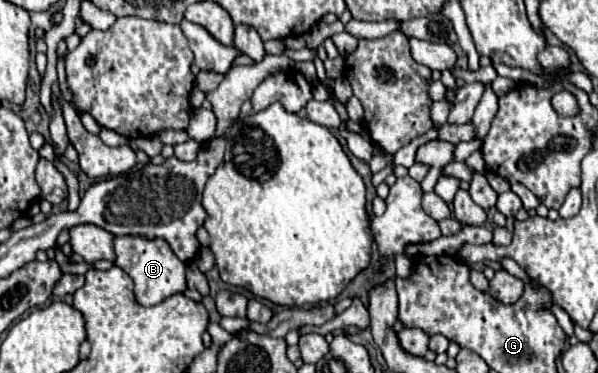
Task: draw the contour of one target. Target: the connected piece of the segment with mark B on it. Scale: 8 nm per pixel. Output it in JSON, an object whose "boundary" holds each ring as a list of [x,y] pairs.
{"boundary":[[[117,236],[115,238],[115,264],[125,270],[135,282],[135,298],[141,306],[155,306],[165,298],[185,292],[185,264],[173,254],[165,240],[147,240],[139,236]]]}

